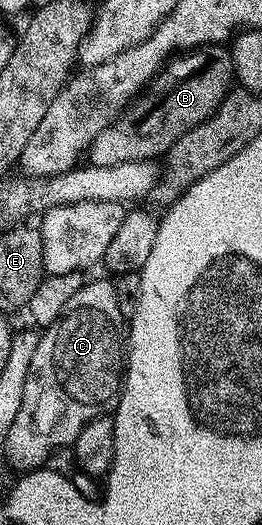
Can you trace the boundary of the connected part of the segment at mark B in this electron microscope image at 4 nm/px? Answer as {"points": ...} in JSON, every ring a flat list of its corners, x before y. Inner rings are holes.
{"points":[[206,46,174,55,164,69,145,85,131,106,113,123,107,125,95,138,95,142,91,142,87,153,88,163,95,166,115,166,119,162,157,160,164,157,169,147,179,138,183,138,187,130,199,126,199,122,206,120,220,106,225,95,231,91,234,80,233,61,228,47]]}

